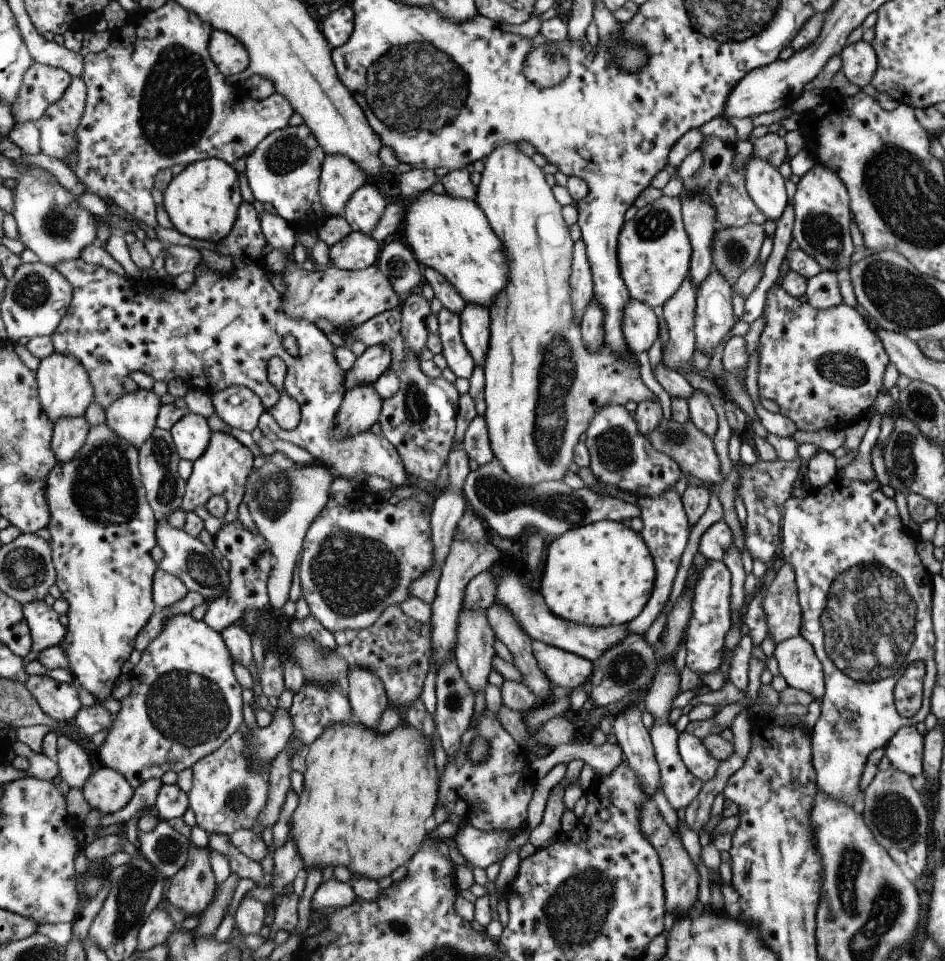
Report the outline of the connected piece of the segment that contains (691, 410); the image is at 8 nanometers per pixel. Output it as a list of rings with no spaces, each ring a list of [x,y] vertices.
[[[693,389],[686,400],[688,406],[688,418],[712,440],[713,433],[718,427],[718,418],[713,410],[709,397],[698,389]]]

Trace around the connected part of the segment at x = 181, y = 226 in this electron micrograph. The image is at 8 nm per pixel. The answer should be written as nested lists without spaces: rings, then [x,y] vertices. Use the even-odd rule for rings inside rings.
[[[212,158],[187,165],[172,177],[164,192],[163,207],[173,228],[179,233],[216,244],[234,230],[242,204],[241,186],[235,168],[226,160]]]

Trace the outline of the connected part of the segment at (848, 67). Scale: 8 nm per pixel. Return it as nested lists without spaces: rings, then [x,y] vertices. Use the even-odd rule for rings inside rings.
[[[865,41],[843,47],[840,52],[841,70],[851,84],[862,88],[870,82],[878,60],[874,50]]]

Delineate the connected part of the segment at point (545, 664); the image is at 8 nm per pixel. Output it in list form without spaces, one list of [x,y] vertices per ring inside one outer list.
[[[532,641],[530,645],[536,664],[553,685],[571,689],[586,685],[592,661],[544,642]]]

